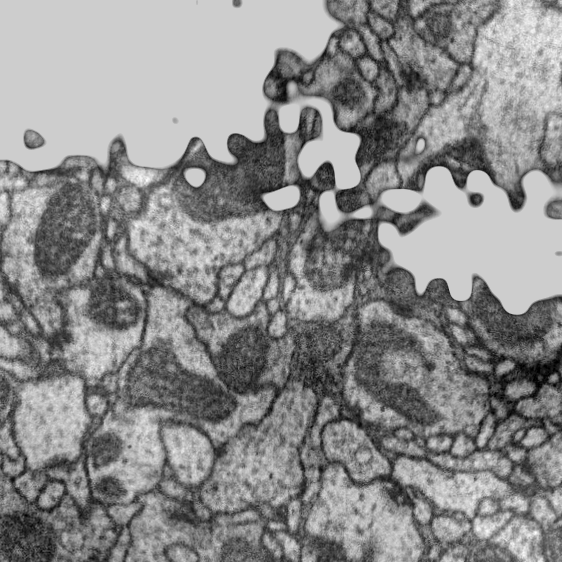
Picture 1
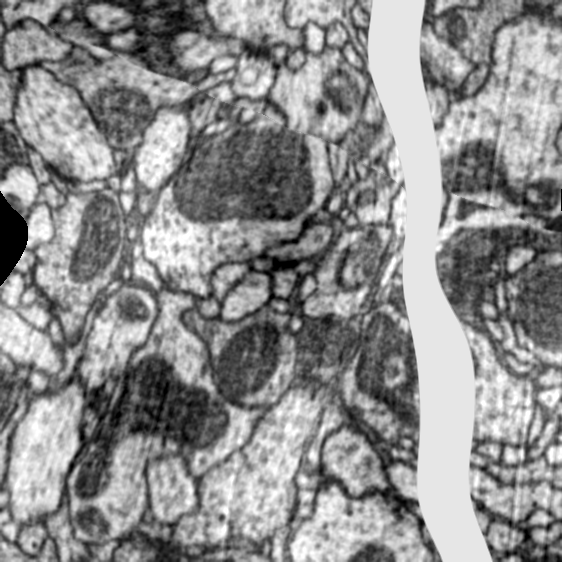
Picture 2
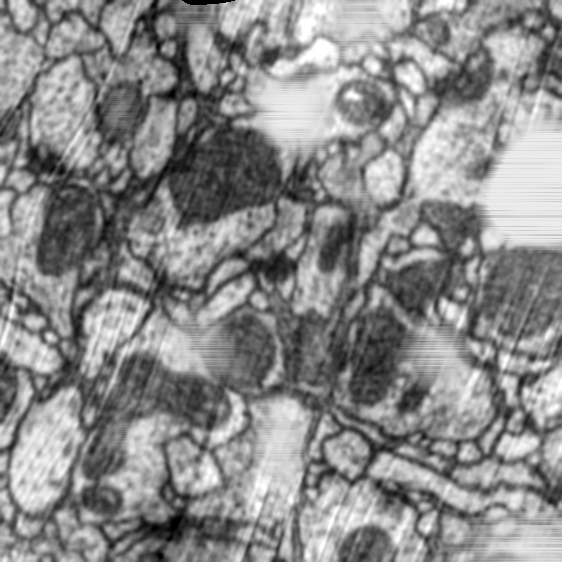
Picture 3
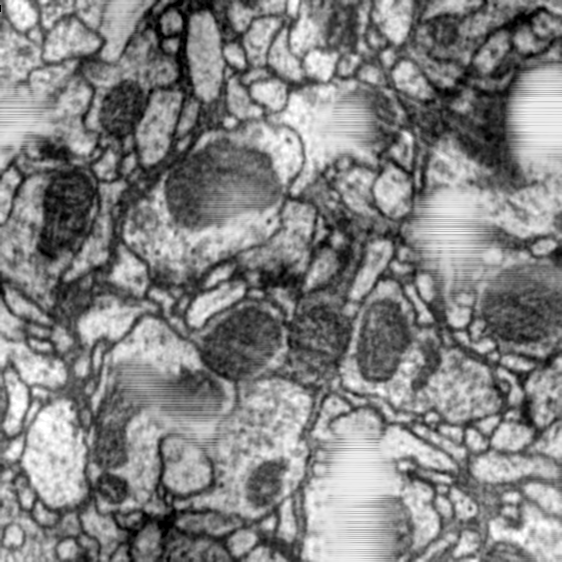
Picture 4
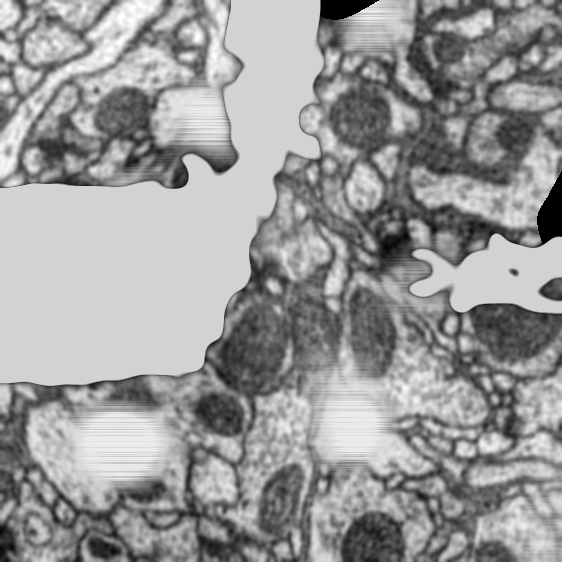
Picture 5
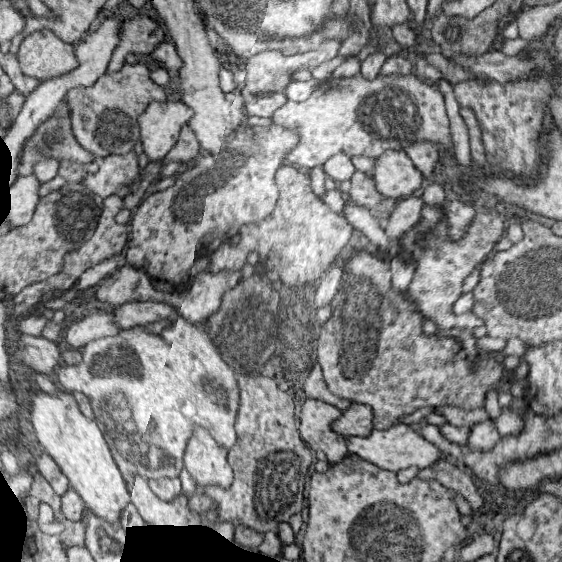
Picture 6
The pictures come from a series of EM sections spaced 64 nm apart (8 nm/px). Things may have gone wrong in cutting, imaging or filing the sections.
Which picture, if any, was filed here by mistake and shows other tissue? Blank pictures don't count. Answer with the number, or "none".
none

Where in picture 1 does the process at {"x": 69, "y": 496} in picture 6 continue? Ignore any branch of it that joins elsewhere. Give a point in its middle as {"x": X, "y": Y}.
{"x": 51, "y": 496}

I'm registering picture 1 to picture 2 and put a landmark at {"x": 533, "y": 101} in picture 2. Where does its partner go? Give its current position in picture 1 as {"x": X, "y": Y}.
{"x": 519, "y": 104}

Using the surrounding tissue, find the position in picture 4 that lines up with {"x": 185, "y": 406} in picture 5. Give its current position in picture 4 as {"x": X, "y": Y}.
{"x": 170, "y": 391}

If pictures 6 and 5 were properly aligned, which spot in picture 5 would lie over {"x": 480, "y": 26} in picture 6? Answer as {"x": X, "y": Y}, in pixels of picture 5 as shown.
{"x": 484, "y": 52}

